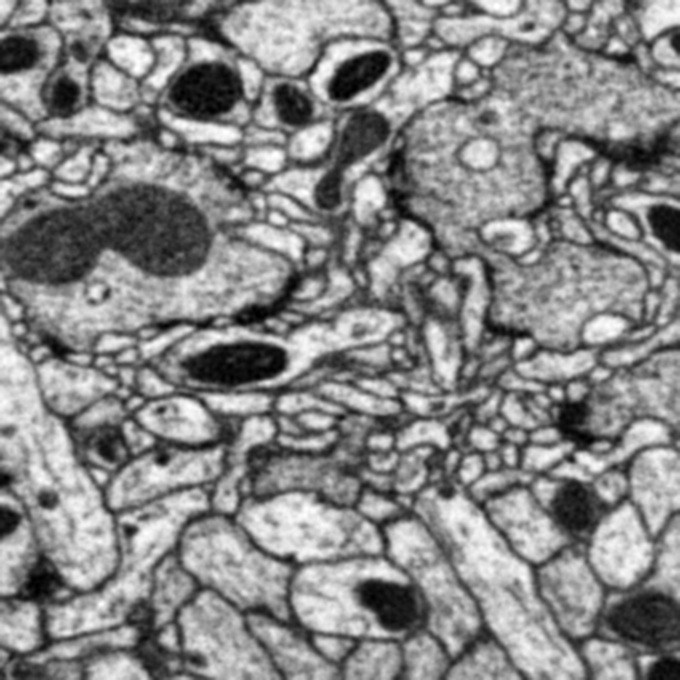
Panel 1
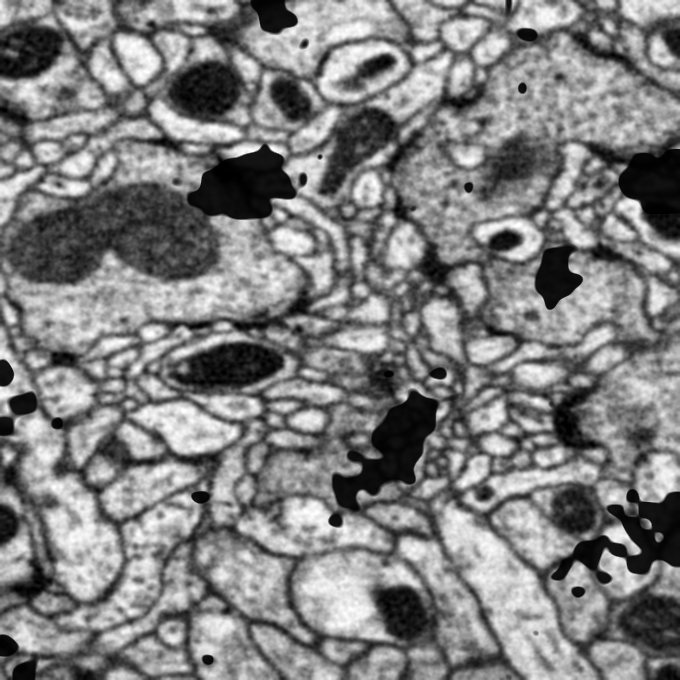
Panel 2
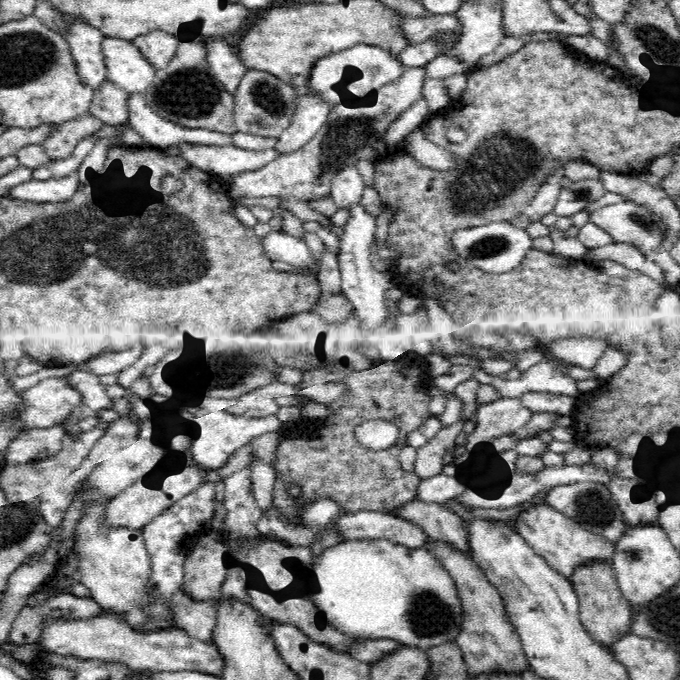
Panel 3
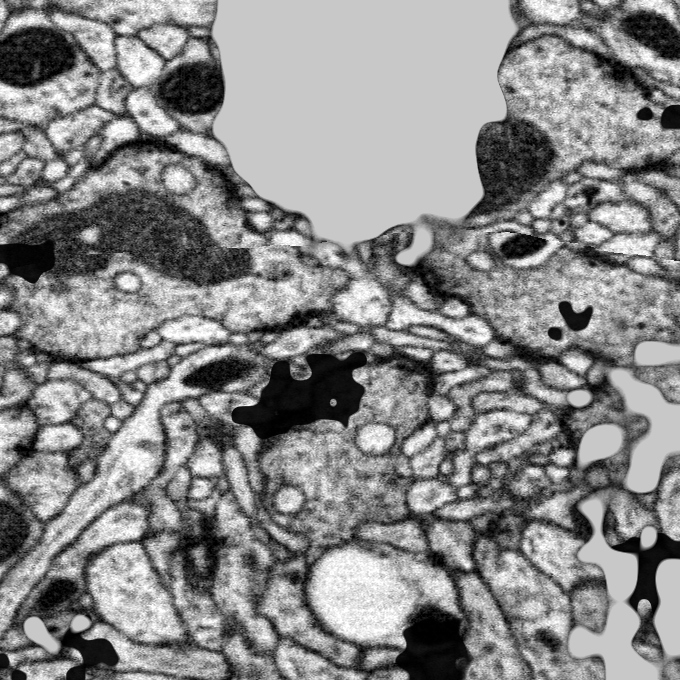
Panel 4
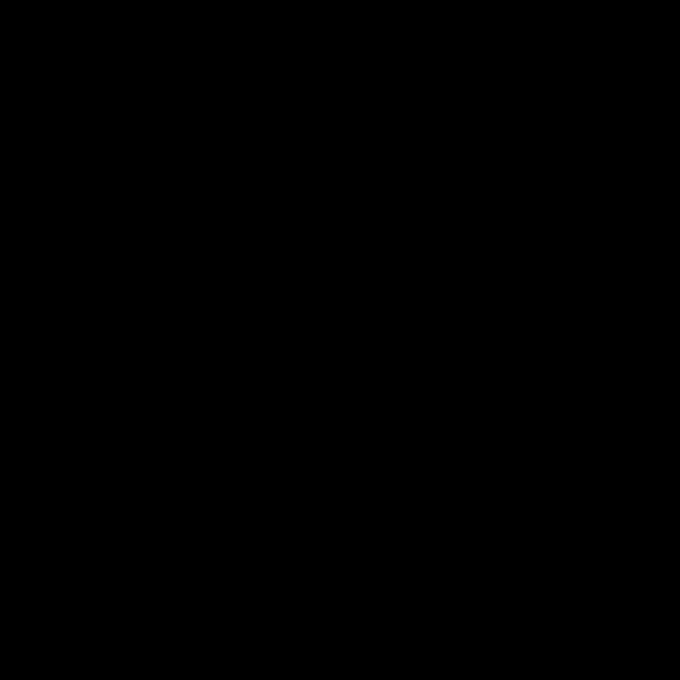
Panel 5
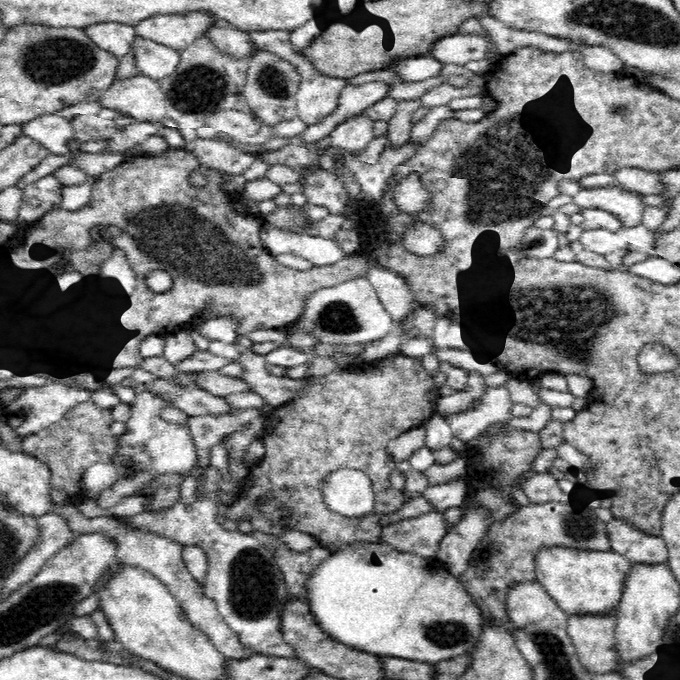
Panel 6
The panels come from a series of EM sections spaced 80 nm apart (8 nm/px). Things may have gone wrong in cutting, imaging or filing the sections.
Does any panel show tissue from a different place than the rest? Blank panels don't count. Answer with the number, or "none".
none

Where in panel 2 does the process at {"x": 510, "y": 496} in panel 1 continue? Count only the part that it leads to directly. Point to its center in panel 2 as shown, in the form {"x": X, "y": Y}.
{"x": 537, "y": 538}

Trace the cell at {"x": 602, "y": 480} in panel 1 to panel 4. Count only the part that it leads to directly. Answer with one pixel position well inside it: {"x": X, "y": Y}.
{"x": 633, "y": 521}

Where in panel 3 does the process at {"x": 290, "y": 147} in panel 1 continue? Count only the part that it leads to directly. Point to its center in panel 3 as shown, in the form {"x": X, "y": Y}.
{"x": 312, "y": 112}

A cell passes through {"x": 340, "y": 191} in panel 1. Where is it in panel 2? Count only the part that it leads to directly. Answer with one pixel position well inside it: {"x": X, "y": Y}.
{"x": 366, "y": 135}

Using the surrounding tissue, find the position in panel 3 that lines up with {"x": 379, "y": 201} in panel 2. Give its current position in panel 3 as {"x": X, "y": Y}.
{"x": 360, "y": 206}

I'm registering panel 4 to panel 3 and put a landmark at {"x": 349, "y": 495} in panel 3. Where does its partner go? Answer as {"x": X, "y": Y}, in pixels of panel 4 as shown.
{"x": 344, "y": 500}

